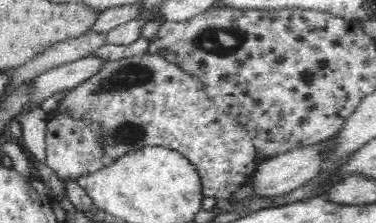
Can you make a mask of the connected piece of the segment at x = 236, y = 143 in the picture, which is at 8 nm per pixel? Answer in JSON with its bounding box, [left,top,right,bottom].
[49,54,258,199]

